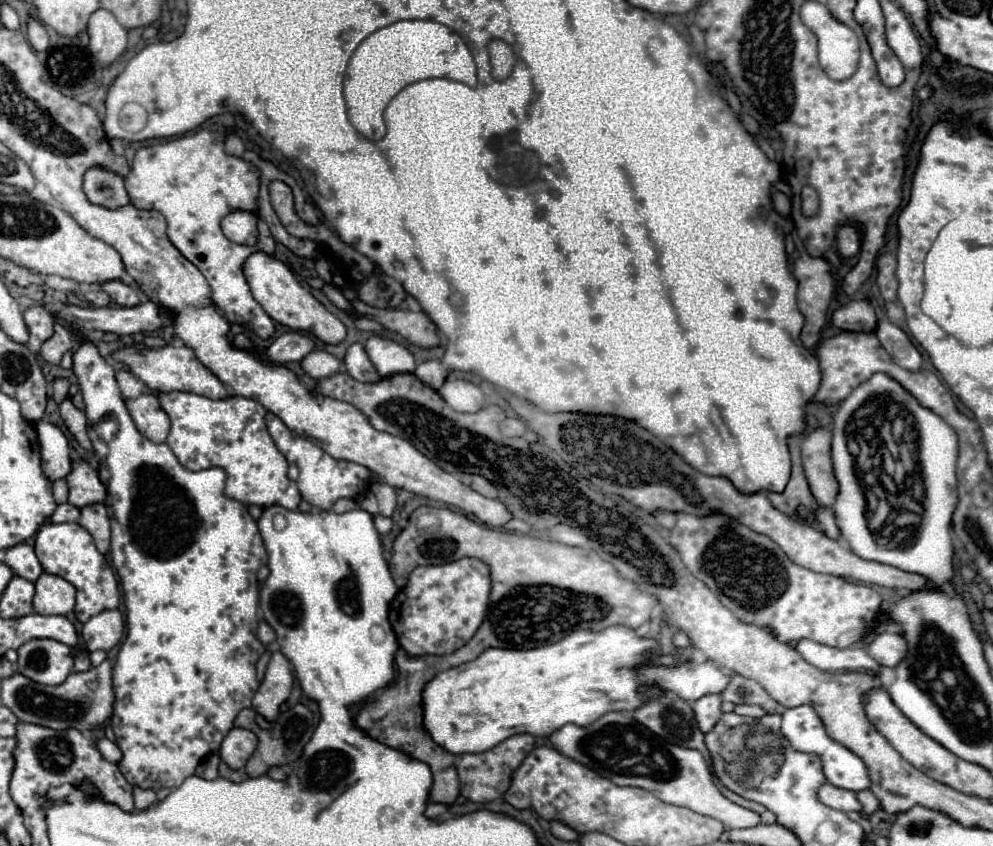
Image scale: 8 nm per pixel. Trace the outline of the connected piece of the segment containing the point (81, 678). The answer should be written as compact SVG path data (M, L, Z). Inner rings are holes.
M105 659L101 665L91 667L83 673L71 673L59 687L43 687L41 683L31 683L25 675L11 675L1 681L1 703L13 711L19 721L37 723L51 729L77 729L91 731L103 725L113 715L113 683L111 683L111 661Z

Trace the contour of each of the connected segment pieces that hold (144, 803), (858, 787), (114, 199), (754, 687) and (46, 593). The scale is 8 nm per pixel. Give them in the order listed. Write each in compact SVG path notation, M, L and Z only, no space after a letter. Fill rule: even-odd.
M135 787L135 789L133 789L133 799L135 799L135 807L137 807L139 811L143 811L143 809L147 809L157 797L155 797L155 791L151 791L151 789Z
M799 705L799 707L791 707L783 713L783 723L781 723L781 733L785 735L785 739L791 743L791 747L795 751L803 751L803 753L815 753L823 759L823 773L827 777L827 781L835 787L841 789L849 789L849 791L863 791L871 787L871 779L869 779L869 771L865 767L865 763L847 747L843 747L841 743L833 741L823 727L823 721L819 719L819 715L815 713L815 709L811 705Z
M93 167L85 173L83 189L91 203L99 203L109 209L117 209L129 203L129 195L125 191L123 177L113 175L99 167Z
M733 675L731 683L727 685L727 691L723 691L721 697L735 705L737 703L759 705L767 713L783 713L785 711L785 707L779 705L775 699L771 699L771 695L767 695L767 691L763 691L763 687L759 683L755 683L753 679L741 677L741 675Z
M43 573L35 583L33 607L39 615L69 615L75 607L75 587L63 577Z

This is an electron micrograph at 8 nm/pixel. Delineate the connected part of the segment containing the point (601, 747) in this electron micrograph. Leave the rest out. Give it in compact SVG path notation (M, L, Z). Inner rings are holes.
M611 711L611 713L603 715L601 719L597 719L595 723L587 725L587 727L575 727L575 725L569 723L569 725L563 725L561 729L557 729L549 739L551 739L551 743L555 745L555 749L559 753L567 755L569 759L575 759L577 763L583 763L585 767L591 767L595 773L603 775L605 779L611 779L617 785L631 785L631 787L647 789L647 791L651 791L655 797L659 797L665 803L687 807L687 809L691 809L691 811L695 811L699 815L707 815L707 817L719 819L729 829L743 829L743 827L759 825L759 815L755 811L739 807L739 805L735 805L733 801L729 801L727 797L721 795L721 791L715 787L713 775L709 771L709 765L705 763L703 755L697 749L685 749L685 747L667 743L665 739L657 737L653 731L643 727L639 721L635 721L627 713Z

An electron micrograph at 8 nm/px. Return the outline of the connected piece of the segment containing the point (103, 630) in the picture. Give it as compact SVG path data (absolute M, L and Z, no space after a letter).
M115 609L115 611L103 611L103 613L91 617L83 625L83 633L81 635L83 635L85 645L87 645L89 651L97 651L97 649L109 651L121 641L123 629L125 629L123 617Z

